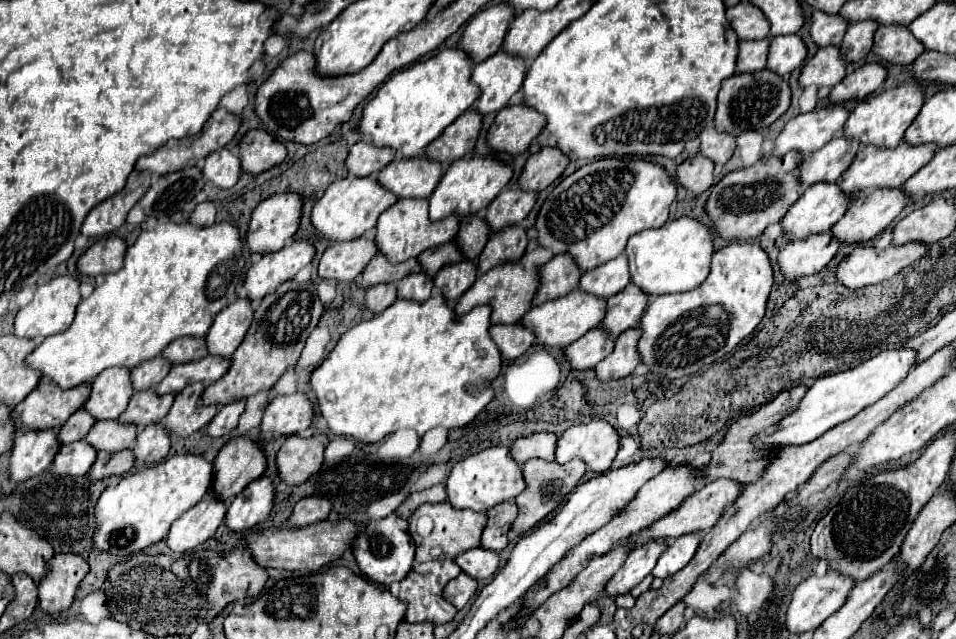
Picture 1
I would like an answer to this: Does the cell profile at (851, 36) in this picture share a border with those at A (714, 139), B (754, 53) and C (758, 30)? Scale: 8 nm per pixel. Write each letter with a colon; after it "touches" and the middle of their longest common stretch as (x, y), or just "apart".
A: apart
B: apart
C: apart

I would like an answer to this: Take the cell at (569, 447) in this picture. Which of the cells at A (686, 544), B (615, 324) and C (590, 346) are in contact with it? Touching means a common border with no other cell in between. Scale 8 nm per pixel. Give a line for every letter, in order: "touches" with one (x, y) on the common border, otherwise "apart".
A: apart
B: apart
C: apart

